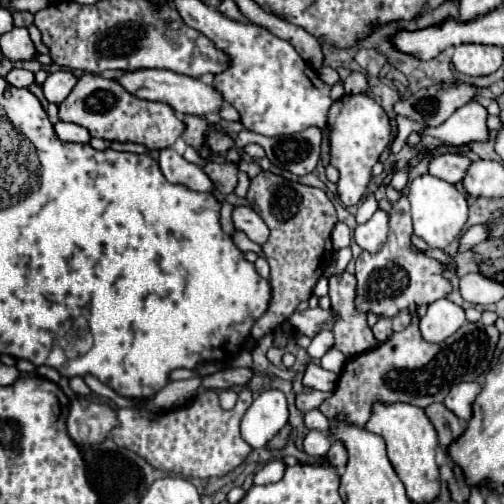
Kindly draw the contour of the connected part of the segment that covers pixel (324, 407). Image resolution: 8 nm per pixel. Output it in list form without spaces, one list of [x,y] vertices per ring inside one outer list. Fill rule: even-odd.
[[[418,317],[412,319],[412,323],[400,331],[394,333],[388,341],[384,341],[382,345],[360,353],[356,357],[350,357],[338,377],[338,383],[332,391],[332,397],[328,397],[318,409],[330,419],[334,421],[338,415],[344,415],[346,421],[350,425],[362,427],[368,417],[370,417],[370,407],[374,401],[386,401],[386,403],[394,403],[394,401],[404,401],[404,403],[412,403],[418,407],[428,407],[430,403],[436,401],[444,401],[444,397],[448,395],[448,389],[460,381],[476,381],[482,373],[488,371],[496,343],[498,343],[498,329],[494,325],[484,325],[484,323],[464,323],[456,335],[450,335],[446,341],[442,343],[428,343],[422,339],[420,331],[418,331]]]

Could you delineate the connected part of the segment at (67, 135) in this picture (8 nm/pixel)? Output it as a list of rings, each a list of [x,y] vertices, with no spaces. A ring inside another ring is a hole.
[[[58,121],[54,125],[54,131],[56,135],[62,139],[62,141],[70,141],[70,143],[90,143],[90,133],[80,127],[80,125],[72,125],[72,123],[64,123],[64,121]]]

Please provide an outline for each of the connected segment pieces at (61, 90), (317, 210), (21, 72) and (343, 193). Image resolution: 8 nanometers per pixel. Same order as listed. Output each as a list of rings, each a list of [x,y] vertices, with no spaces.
[[[68,71],[50,73],[48,79],[46,79],[44,85],[42,85],[44,97],[46,97],[50,103],[62,103],[62,101],[70,95],[70,91],[72,91],[72,87],[76,85],[76,81],[78,81],[78,79],[76,79],[72,73],[68,73]]]
[[[262,171],[250,181],[246,199],[270,229],[270,237],[262,245],[262,251],[270,265],[268,281],[272,287],[272,299],[268,311],[256,321],[250,333],[254,339],[262,339],[264,335],[272,333],[280,323],[284,323],[296,311],[296,307],[312,295],[316,281],[320,279],[320,275],[324,275],[328,267],[332,251],[330,231],[338,219],[334,205],[324,191],[286,181],[284,177],[270,171]]]
[[[12,69],[4,79],[12,87],[30,87],[34,83],[34,73],[30,73],[26,69]]]
[[[368,93],[344,95],[330,107],[328,129],[330,129],[330,165],[334,165],[340,173],[340,179],[336,183],[338,197],[344,207],[358,205],[372,179],[374,163],[380,159],[382,151],[388,149],[390,143],[394,141],[390,117]]]

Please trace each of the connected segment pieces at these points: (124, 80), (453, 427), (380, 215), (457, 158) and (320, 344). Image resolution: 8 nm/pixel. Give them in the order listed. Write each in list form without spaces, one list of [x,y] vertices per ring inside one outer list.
[[[138,69],[132,73],[122,73],[120,77],[114,77],[116,83],[120,83],[128,93],[148,99],[148,101],[160,101],[166,105],[172,105],[176,113],[190,113],[190,115],[208,115],[208,113],[218,113],[222,105],[222,97],[212,89],[212,85],[204,85],[200,79],[192,79],[186,75],[178,75],[172,71],[158,71],[158,69]]]
[[[442,403],[430,405],[430,421],[438,431],[438,439],[440,439],[442,449],[446,449],[464,431],[464,423],[460,425],[460,419],[452,411],[448,411]]]
[[[378,209],[370,221],[364,225],[358,225],[354,231],[354,239],[362,251],[376,253],[382,249],[388,233],[388,213]]]
[[[444,153],[444,155],[438,155],[434,159],[434,163],[428,165],[428,171],[434,177],[440,177],[440,179],[456,185],[456,183],[464,181],[464,173],[468,171],[468,165],[472,165],[472,161],[466,155]]]
[[[320,331],[320,333],[312,339],[312,343],[310,343],[310,347],[308,347],[308,355],[310,355],[312,359],[320,359],[332,345],[334,345],[334,335],[332,335],[332,331]]]

